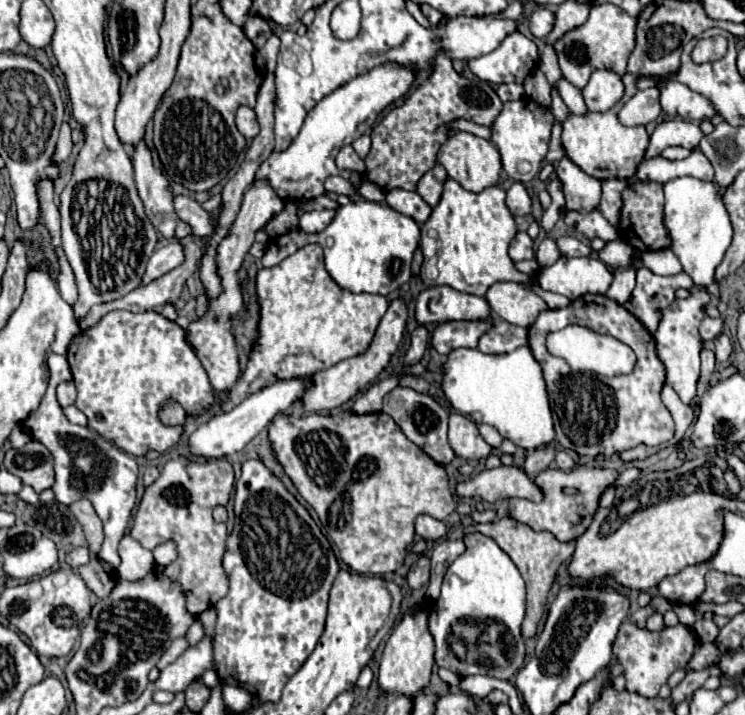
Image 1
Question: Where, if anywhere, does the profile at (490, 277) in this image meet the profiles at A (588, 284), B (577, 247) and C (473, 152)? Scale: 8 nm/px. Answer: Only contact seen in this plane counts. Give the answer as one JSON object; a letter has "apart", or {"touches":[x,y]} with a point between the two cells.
{"A":{"touches":[555,292]},"B":"apart","C":{"touches":[467,189]}}

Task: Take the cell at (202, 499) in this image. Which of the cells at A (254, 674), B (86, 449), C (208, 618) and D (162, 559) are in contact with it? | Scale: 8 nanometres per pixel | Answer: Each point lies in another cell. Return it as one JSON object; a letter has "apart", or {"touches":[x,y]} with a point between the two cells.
{"A":{"touches":[224,571]},"B":{"touches":[132,519]},"C":{"touches":[204,611]},"D":{"touches":[175,547]}}

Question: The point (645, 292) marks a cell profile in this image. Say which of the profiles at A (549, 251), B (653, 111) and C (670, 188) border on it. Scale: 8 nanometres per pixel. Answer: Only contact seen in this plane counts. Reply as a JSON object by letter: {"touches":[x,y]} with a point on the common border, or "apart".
{"A":"apart","B":"apart","C":{"touches":[690,277]}}

